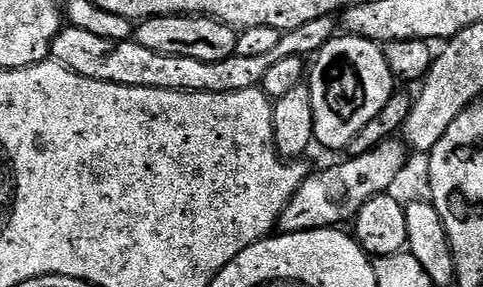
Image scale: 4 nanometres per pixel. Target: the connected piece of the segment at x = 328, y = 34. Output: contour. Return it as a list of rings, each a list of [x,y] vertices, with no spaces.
[[[320,16],[320,20],[311,20],[301,28],[282,34],[280,44],[276,44],[276,48],[271,48],[264,56],[233,54],[228,60],[209,62],[191,60],[188,56],[164,56],[164,52],[152,52],[152,48],[144,48],[144,44],[140,44],[137,40],[104,40],[104,36],[96,36],[85,28],[66,24],[52,40],[50,58],[71,70],[73,74],[97,82],[111,82],[128,88],[156,88],[168,92],[223,94],[259,89],[265,73],[275,64],[280,64],[280,60],[309,59],[317,55],[318,51],[324,48],[324,44],[328,44],[335,36],[335,19]]]

